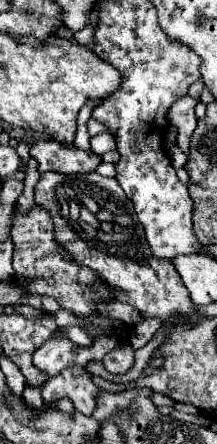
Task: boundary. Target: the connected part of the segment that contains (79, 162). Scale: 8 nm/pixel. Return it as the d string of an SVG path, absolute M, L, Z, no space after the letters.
M39 140L31 146L31 156L39 162L39 172L63 172L63 174L77 174L77 172L93 172L103 160L95 152L79 150L77 146L65 146L57 140Z

